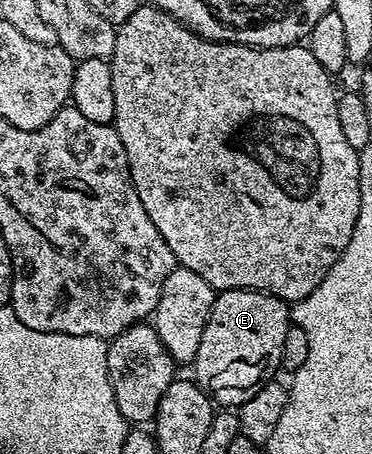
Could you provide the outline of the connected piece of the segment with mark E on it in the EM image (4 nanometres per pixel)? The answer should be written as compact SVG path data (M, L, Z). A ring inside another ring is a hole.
M224 290L221 291L215 297L214 307L210 310L210 319L208 324L204 328L204 336L200 336L200 348L196 352L194 361L192 363L192 369L194 369L194 374L192 374L193 381L197 382L203 390L209 392L219 403L223 402L224 405L230 406L226 408L237 408L242 405L242 403L247 402L250 399L251 394L254 393L255 389L267 380L273 379L275 377L274 369L277 371L282 365L282 349L284 348L284 338L288 336L288 332L291 328L290 321L290 306L283 302L281 298L272 296L271 294L264 294L260 290Z

